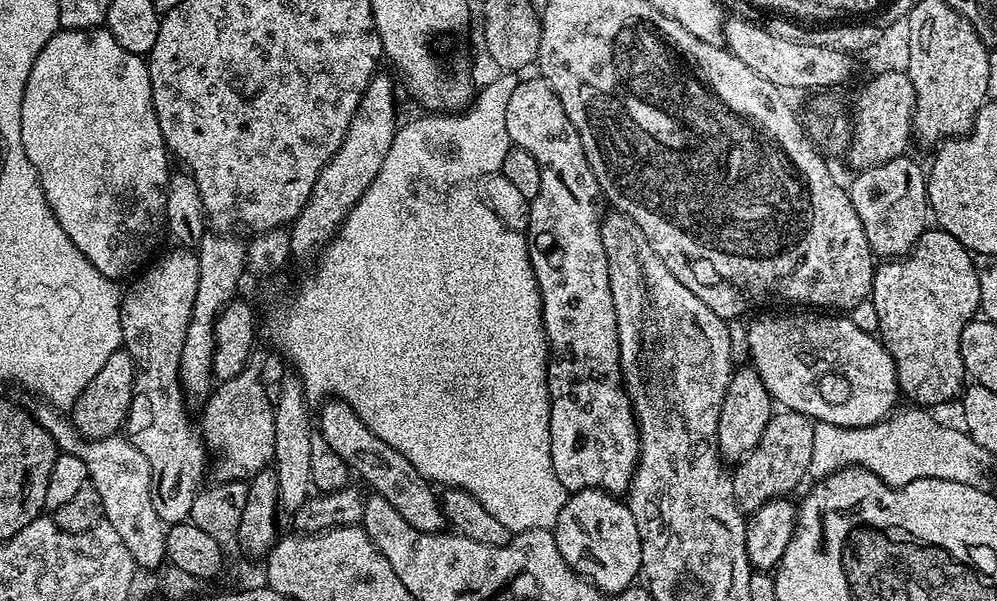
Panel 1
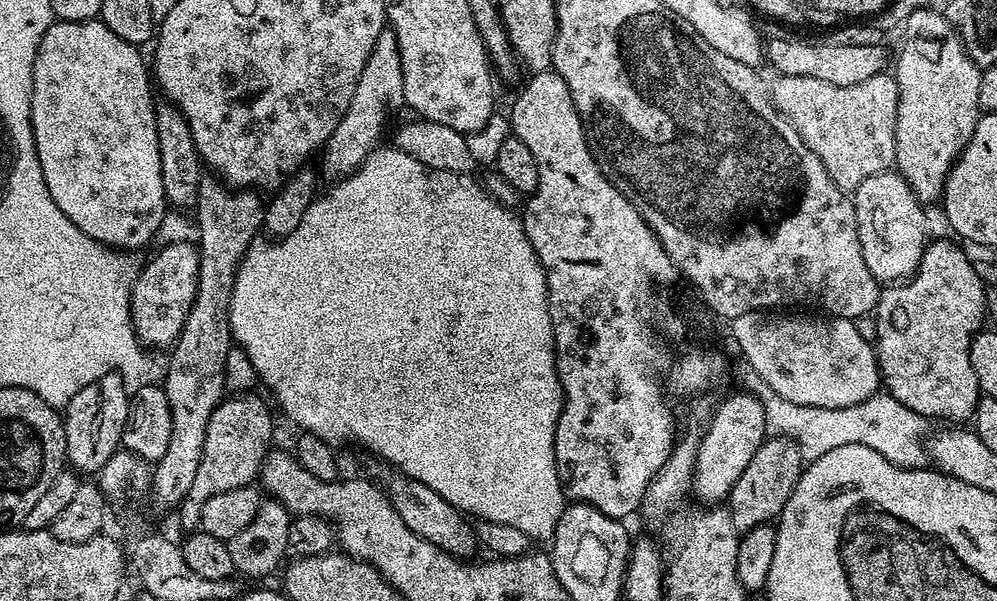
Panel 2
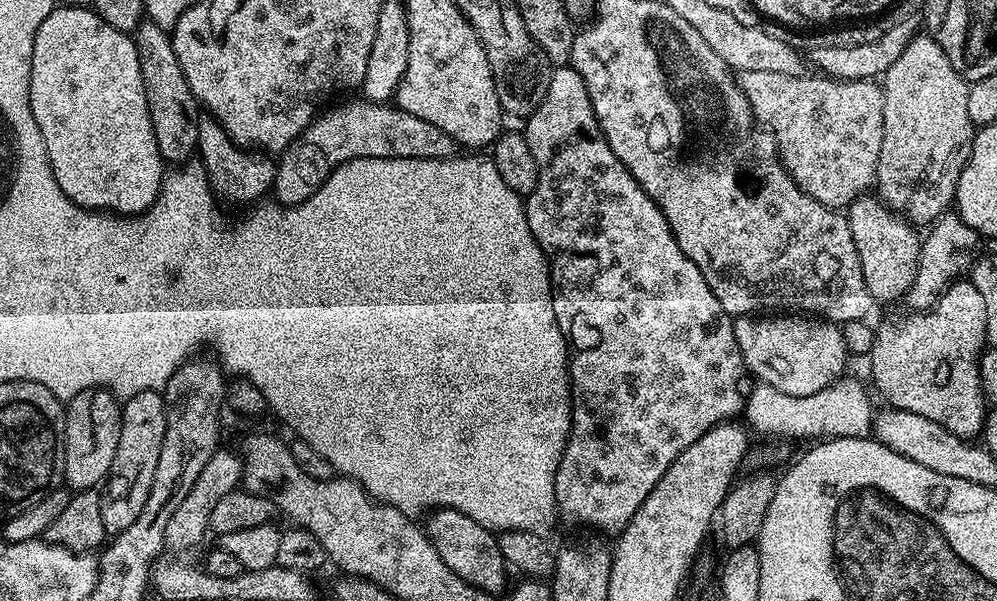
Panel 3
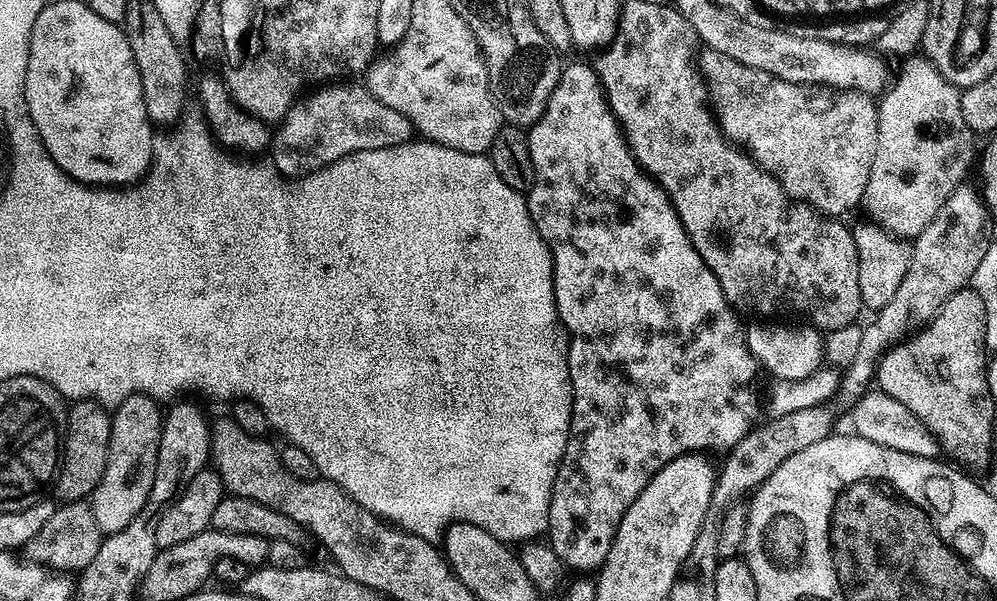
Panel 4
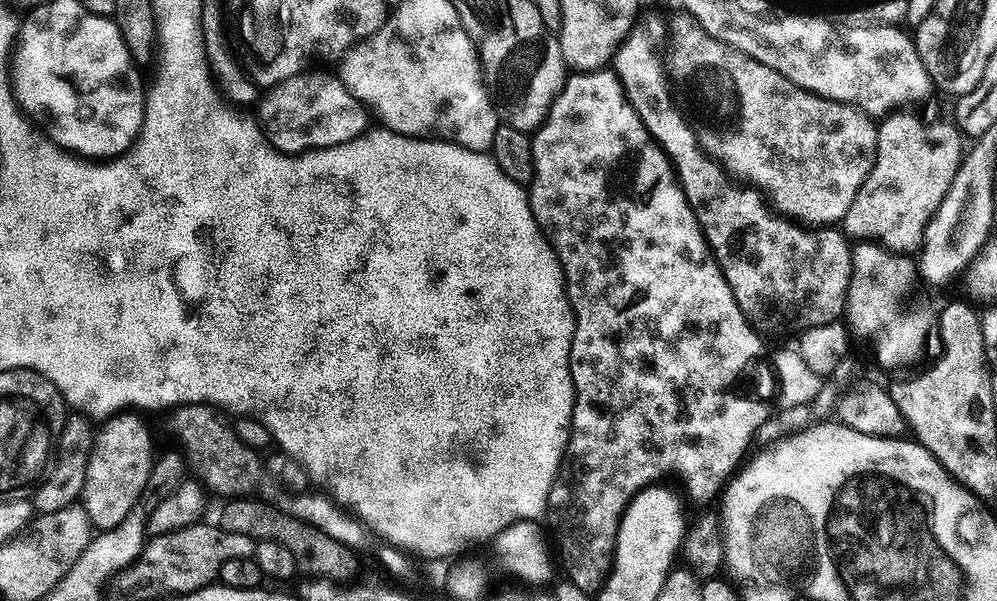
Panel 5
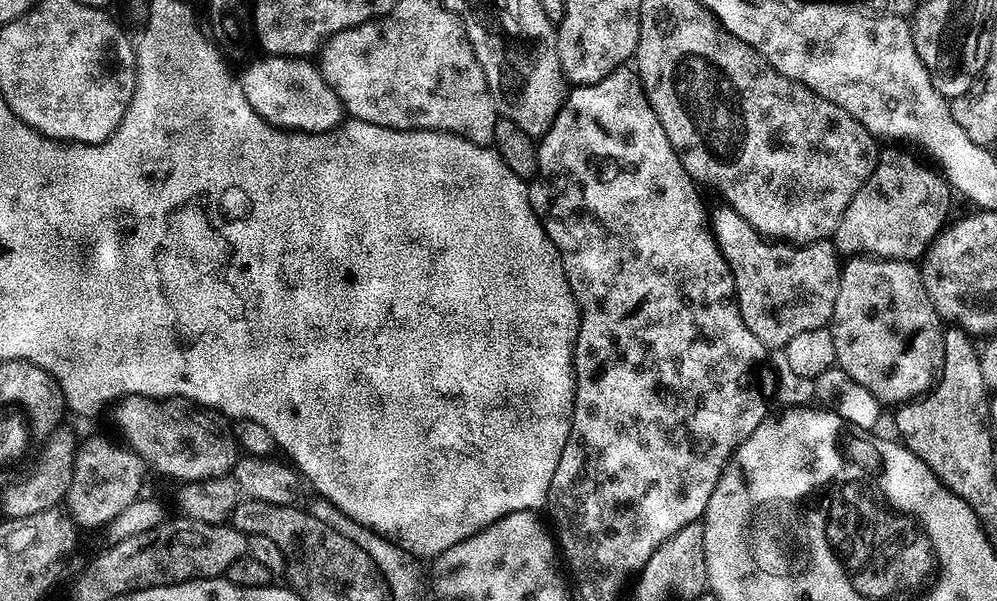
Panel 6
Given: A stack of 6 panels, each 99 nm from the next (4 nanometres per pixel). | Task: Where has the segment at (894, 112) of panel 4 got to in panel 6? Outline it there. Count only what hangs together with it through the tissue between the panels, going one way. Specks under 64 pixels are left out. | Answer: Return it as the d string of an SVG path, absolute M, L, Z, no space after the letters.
M888 146L883 149L882 155L879 157L876 168L870 174L870 178L866 178L866 182L862 182L862 190L858 190L858 194L854 194L854 198L850 198L850 206L846 206L846 210L842 214L842 218L838 222L834 233L834 243L836 251L841 257L844 258L879 258L882 260L910 260L913 262L919 261L923 257L924 253L928 251L928 247L931 246L933 240L940 235L942 229L949 223L950 217L948 217L948 207L952 204L954 199L954 193L948 186L947 180L939 171L936 171L933 167L930 167L927 163L919 164L914 157L908 152L903 152L903 147L900 146Z

